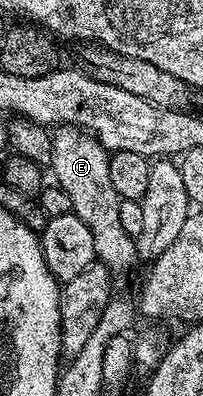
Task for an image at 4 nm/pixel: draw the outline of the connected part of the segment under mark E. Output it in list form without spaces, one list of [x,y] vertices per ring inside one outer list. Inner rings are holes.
[[[74,125],[59,126],[52,133],[51,172],[56,176],[53,177],[55,184],[66,191],[66,195],[70,195],[72,212],[78,215],[78,219],[82,219],[90,231],[97,258],[112,271],[128,269],[137,263],[136,242],[133,237],[126,235],[126,230],[118,220],[121,199],[110,180],[110,153],[103,143]]]

